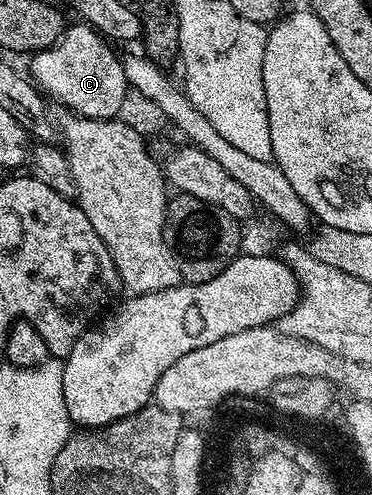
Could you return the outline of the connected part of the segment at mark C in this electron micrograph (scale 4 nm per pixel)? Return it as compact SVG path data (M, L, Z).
M75 23L60 37L56 45L41 49L30 58L29 76L40 93L52 102L68 105L72 114L94 121L109 121L120 116L123 100L129 94L123 61L114 53L112 42L86 23Z

